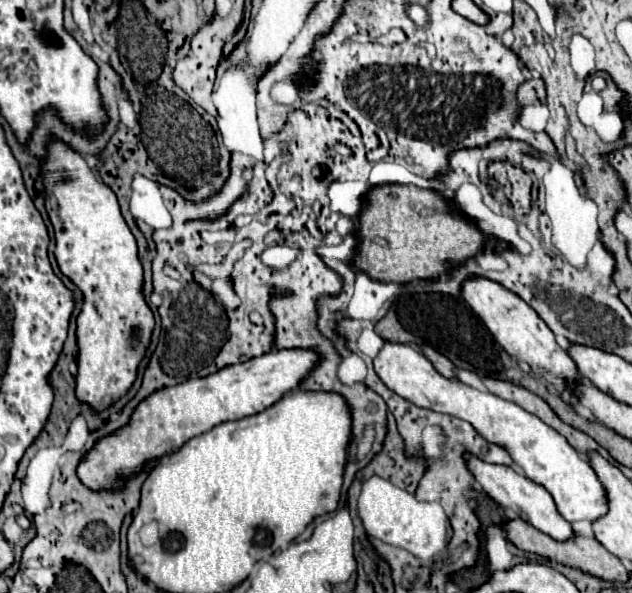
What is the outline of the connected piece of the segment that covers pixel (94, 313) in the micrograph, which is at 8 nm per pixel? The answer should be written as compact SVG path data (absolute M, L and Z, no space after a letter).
M50 139L46 157L40 161L40 175L46 191L46 211L56 235L56 263L60 271L82 291L84 303L78 315L78 375L76 395L94 409L106 409L124 396L136 379L136 367L148 347L148 337L154 327L152 313L142 297L142 265L138 261L136 239L130 233L114 191L98 181L86 159L68 143Z

